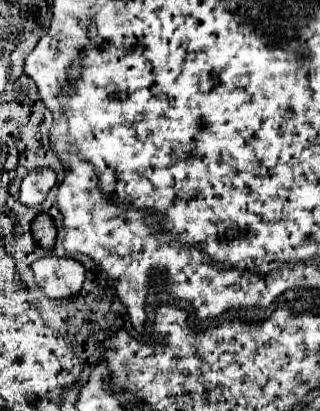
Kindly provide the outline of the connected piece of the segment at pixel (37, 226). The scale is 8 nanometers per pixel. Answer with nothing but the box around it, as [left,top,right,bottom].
[32,215,56,251]

